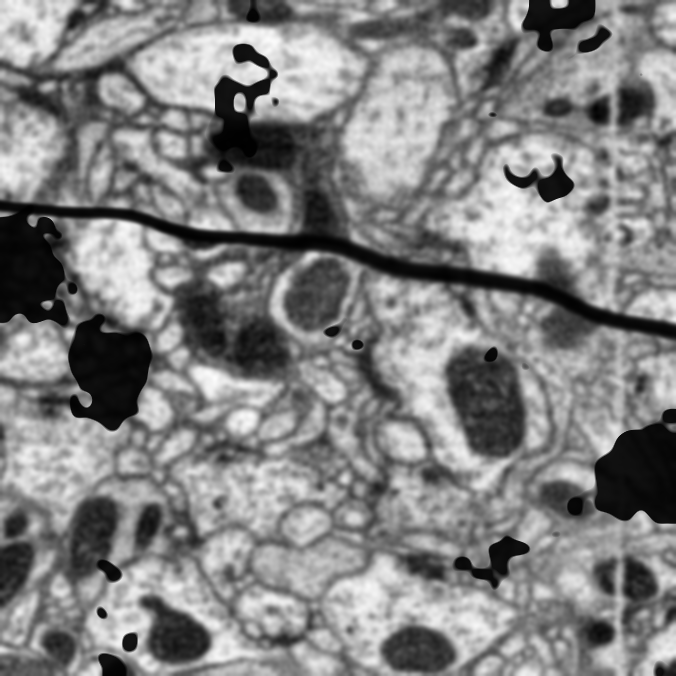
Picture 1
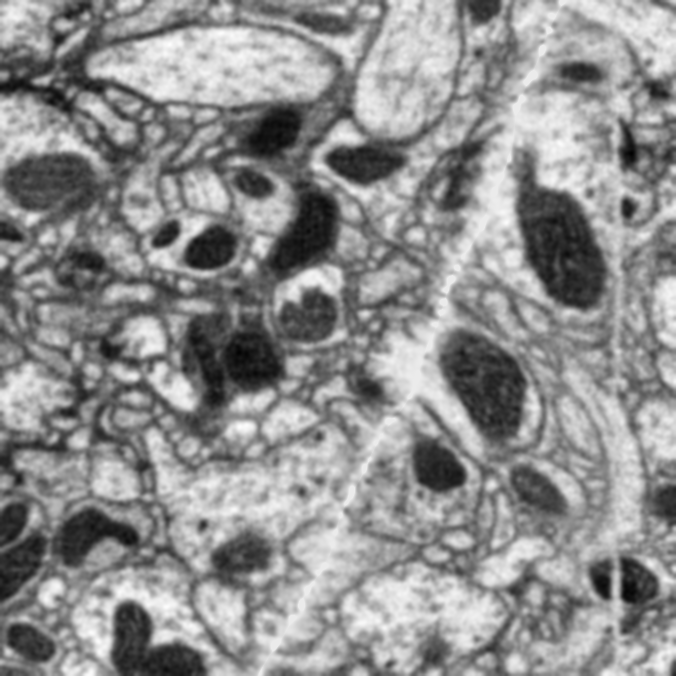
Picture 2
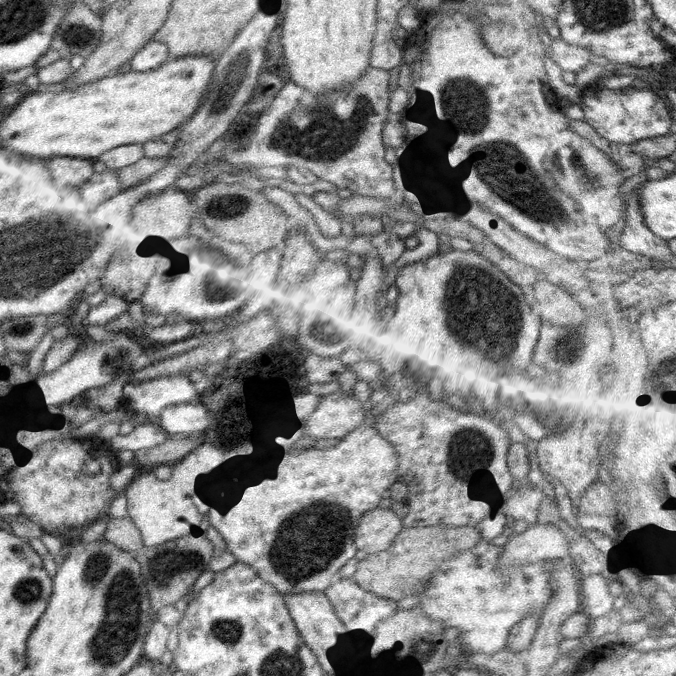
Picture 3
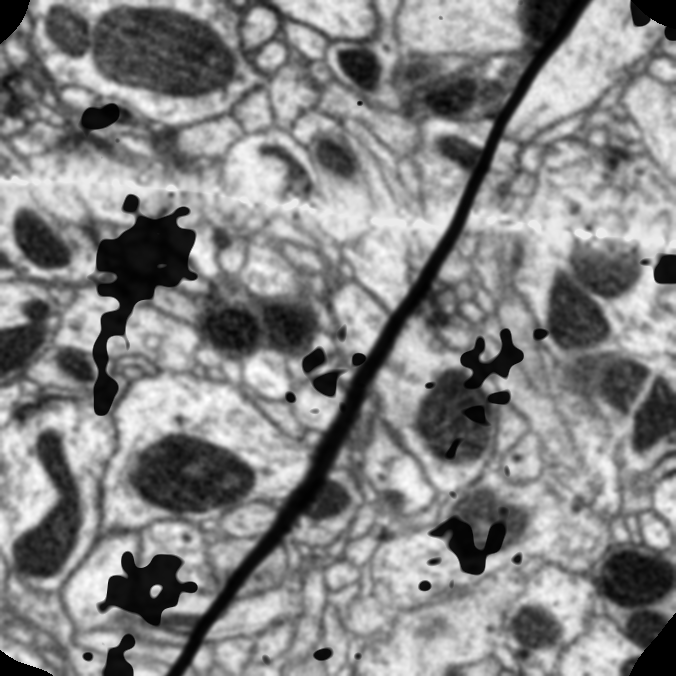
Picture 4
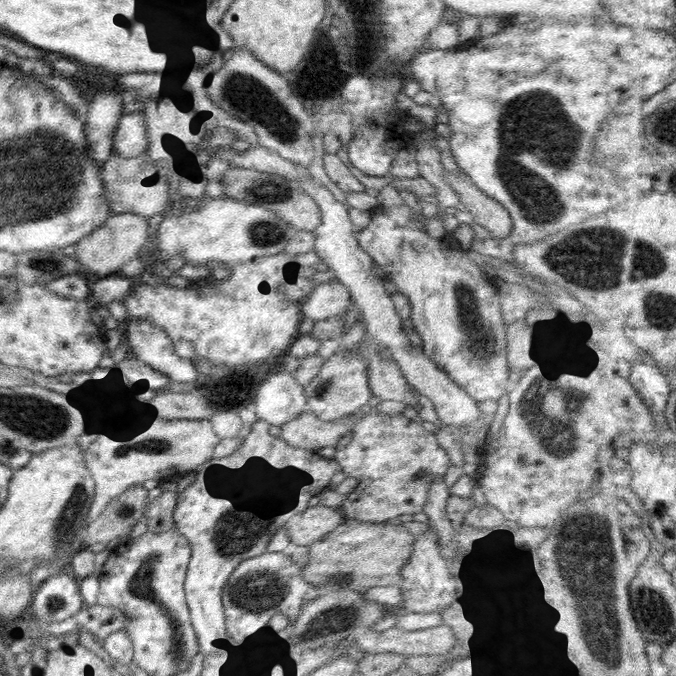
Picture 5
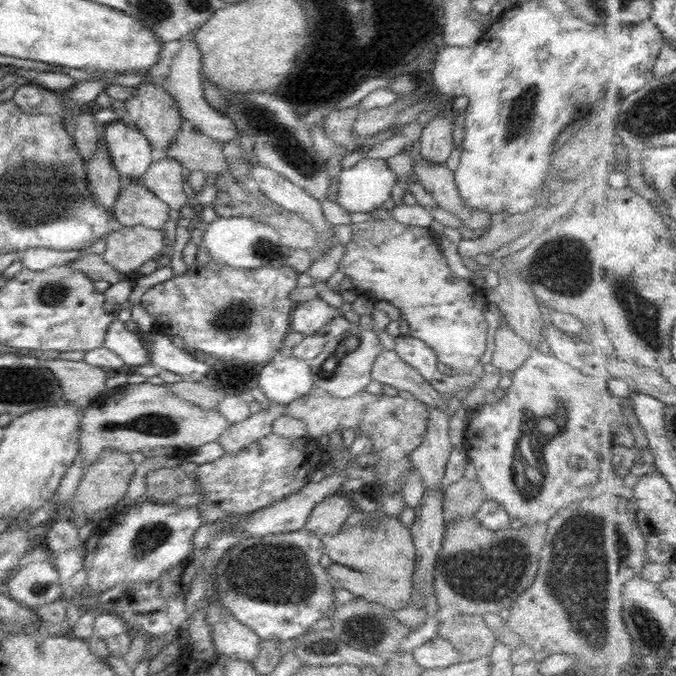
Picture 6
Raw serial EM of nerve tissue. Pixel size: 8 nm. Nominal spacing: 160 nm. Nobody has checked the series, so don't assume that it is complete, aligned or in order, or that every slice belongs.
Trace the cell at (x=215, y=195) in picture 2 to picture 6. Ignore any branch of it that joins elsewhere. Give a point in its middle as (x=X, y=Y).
(x=152, y=113)

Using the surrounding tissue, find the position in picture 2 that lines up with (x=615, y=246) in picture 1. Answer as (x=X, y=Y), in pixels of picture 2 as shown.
(x=620, y=213)

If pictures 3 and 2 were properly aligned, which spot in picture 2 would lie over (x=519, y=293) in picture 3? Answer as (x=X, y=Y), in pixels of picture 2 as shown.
(x=522, y=360)

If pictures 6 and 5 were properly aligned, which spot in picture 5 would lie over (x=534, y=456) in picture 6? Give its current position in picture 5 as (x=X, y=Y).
(x=533, y=458)

